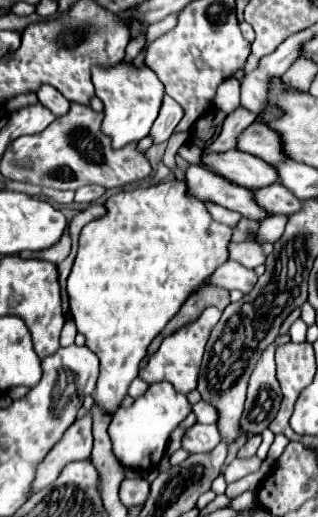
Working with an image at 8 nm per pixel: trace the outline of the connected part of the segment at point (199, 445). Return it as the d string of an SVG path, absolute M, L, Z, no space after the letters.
M193 424L181 442L181 448L187 452L209 452L213 450L213 446L217 446L219 434L217 434L217 426L205 426L205 424Z

